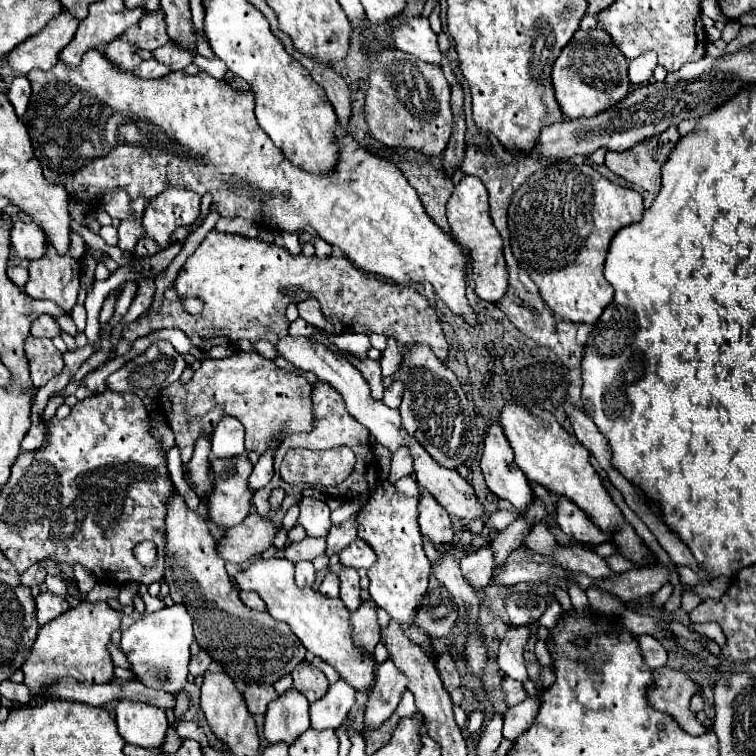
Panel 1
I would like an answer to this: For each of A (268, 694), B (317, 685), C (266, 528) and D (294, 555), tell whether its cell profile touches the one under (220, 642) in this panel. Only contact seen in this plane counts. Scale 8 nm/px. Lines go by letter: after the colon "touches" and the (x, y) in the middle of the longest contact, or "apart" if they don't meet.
A: touches (257, 683)
B: touches (297, 666)
C: touches (218, 553)
D: apart

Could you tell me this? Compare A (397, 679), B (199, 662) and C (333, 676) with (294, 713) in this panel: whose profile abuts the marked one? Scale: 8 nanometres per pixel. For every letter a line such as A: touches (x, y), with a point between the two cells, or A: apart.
A: apart
B: apart
C: apart

